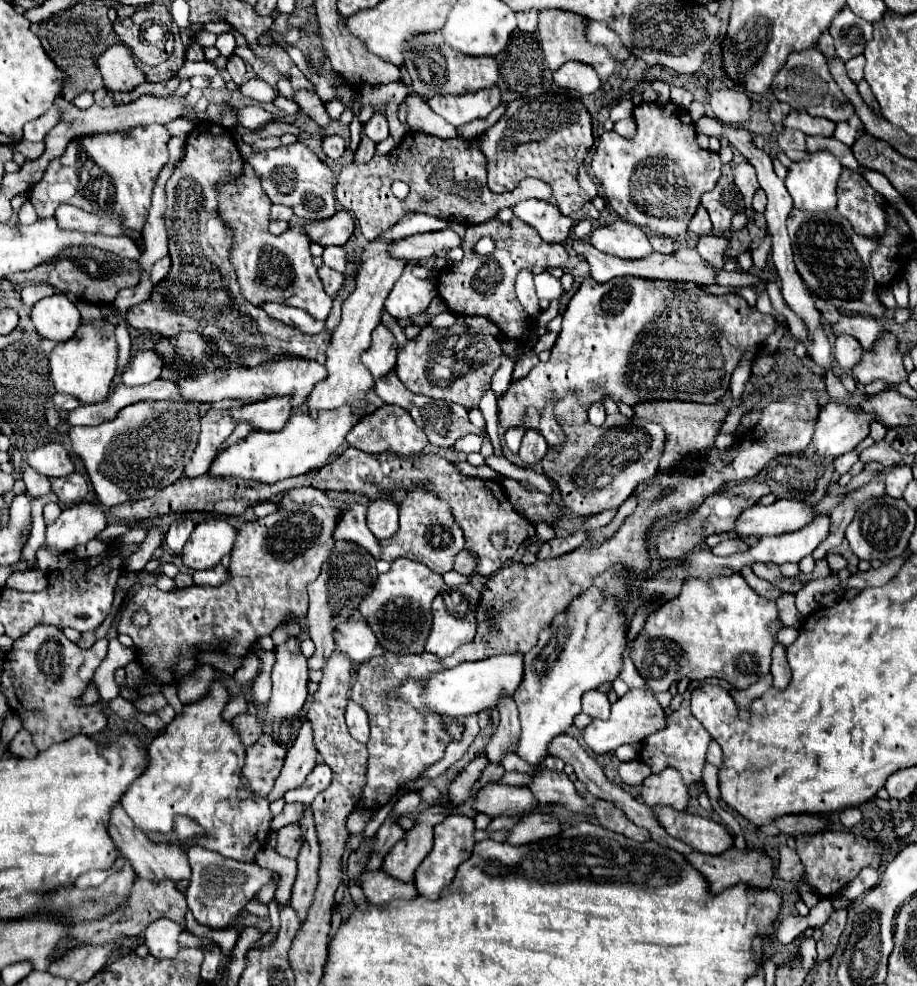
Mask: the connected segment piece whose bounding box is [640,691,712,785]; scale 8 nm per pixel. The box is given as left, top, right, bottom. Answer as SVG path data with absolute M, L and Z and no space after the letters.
M690 691L684 693L684 701L680 705L680 709L676 709L672 715L666 717L666 729L650 735L644 739L642 749L640 749L640 759L652 769L652 773L660 773L666 767L678 769L682 773L682 779L686 781L686 785L692 785L692 781L700 781L702 769L704 769L704 761L706 761L706 751L708 751L708 743L710 743L710 733L702 727L702 723L698 723L698 719L692 715L690 711Z

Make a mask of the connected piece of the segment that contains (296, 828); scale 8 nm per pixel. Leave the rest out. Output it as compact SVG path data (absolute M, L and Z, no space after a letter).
M298 823L286 825L280 829L278 833L278 845L276 845L276 853L280 853L282 857L290 857L296 859L302 847L302 829Z

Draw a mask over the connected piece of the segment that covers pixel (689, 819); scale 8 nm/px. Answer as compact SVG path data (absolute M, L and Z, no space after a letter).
M656 807L654 813L672 837L686 841L686 845L690 845L694 851L706 855L722 855L734 845L732 833L728 833L726 827L712 819L670 807Z

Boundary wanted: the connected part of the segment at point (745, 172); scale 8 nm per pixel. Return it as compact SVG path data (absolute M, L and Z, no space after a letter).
M748 161L734 167L734 183L740 189L746 207L750 209L752 207L752 195L758 189L758 181L756 181L756 171L754 171L754 167Z

